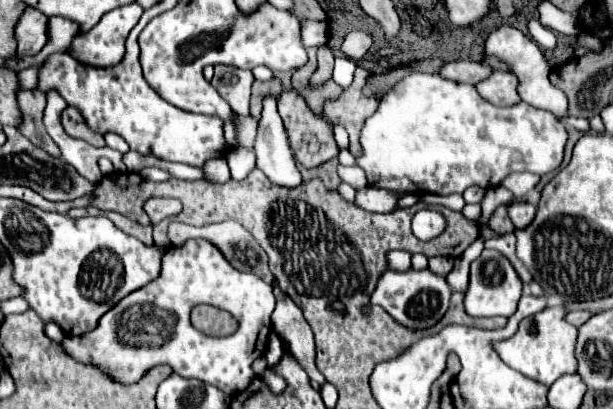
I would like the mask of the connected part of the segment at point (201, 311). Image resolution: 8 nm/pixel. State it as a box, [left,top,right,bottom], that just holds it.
[192,305,238,335]

